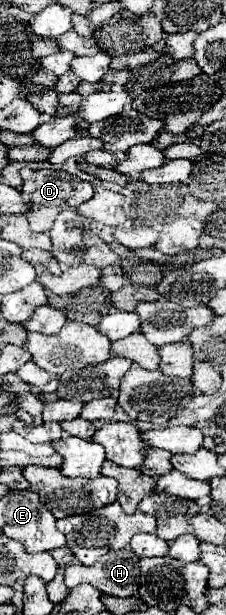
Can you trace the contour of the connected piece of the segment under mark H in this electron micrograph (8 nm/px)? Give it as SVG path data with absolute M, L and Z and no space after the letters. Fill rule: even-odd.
M130 549L108 551L94 565L70 565L66 569L66 587L90 583L112 597L136 597L140 587L140 557Z

